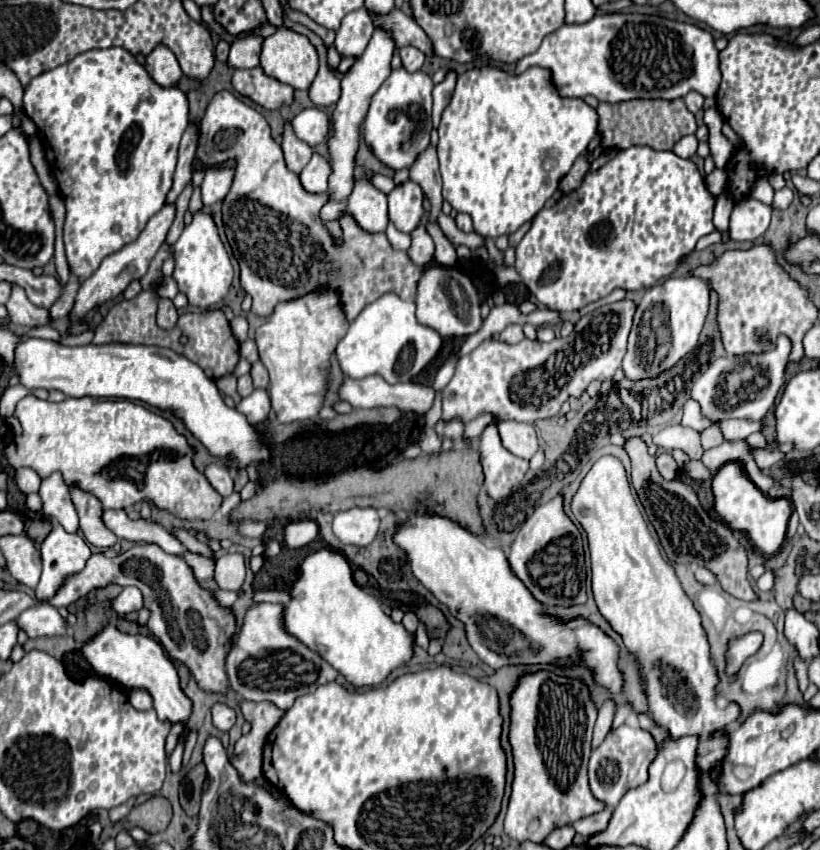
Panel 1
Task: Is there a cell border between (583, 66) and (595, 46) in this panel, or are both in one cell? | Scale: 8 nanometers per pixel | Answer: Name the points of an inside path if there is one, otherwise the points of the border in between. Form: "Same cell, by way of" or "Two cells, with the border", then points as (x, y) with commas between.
Same cell, by way of (591, 56)

